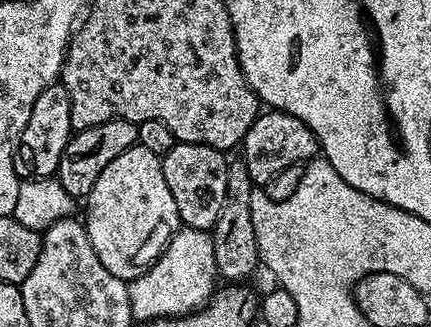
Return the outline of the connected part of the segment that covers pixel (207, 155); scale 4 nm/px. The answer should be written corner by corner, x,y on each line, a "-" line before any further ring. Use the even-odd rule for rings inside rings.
177,142
167,155
161,157
161,165
163,178
167,178
167,186
171,186
171,198
175,198
182,225
186,228
212,229
227,194
229,160
226,153
211,146

